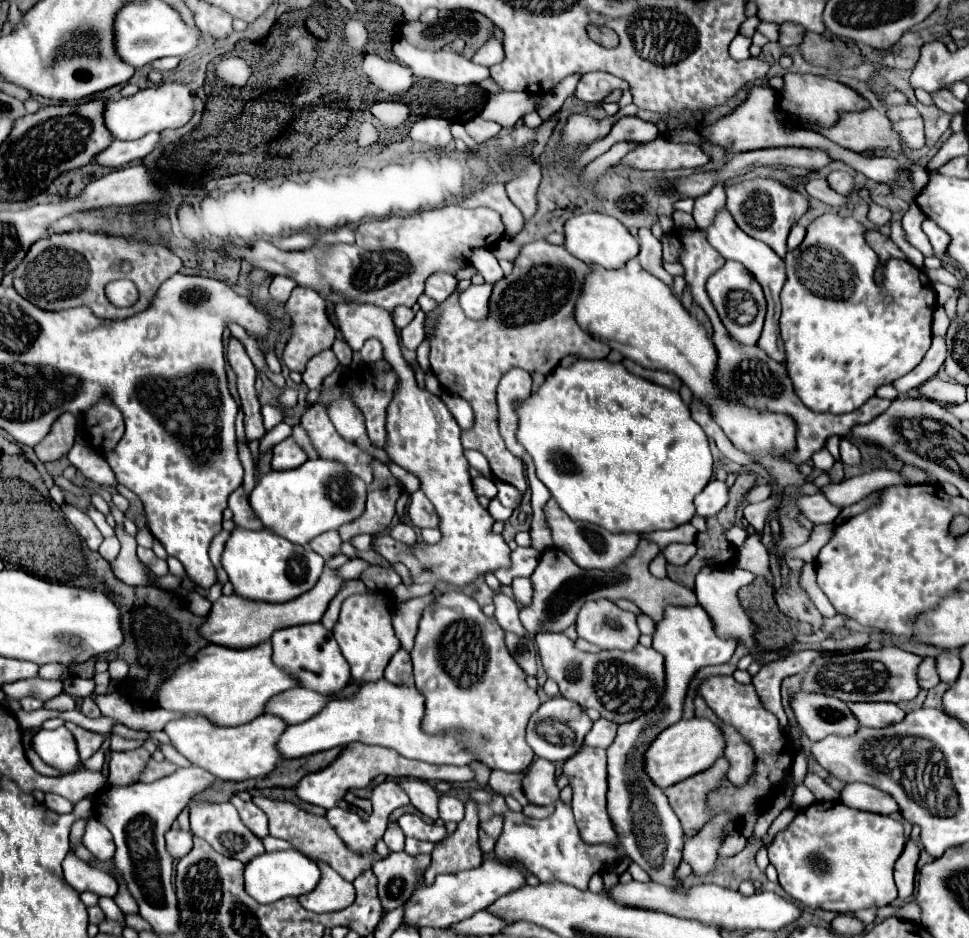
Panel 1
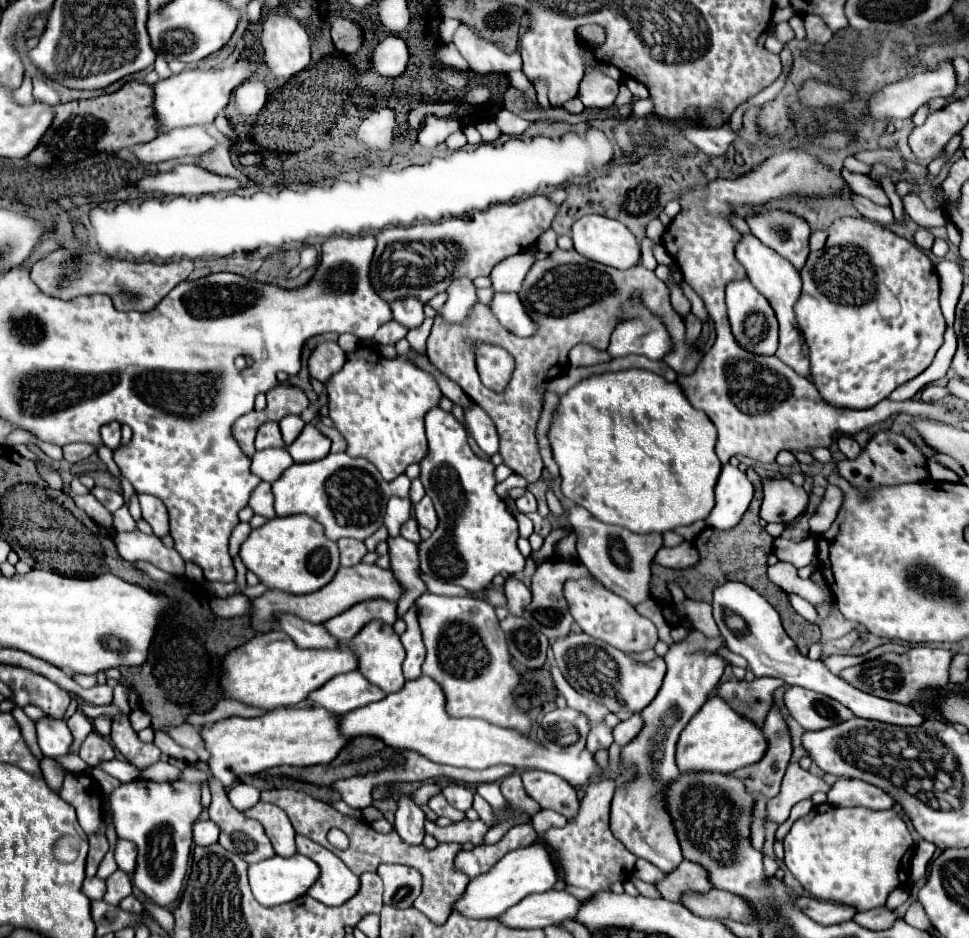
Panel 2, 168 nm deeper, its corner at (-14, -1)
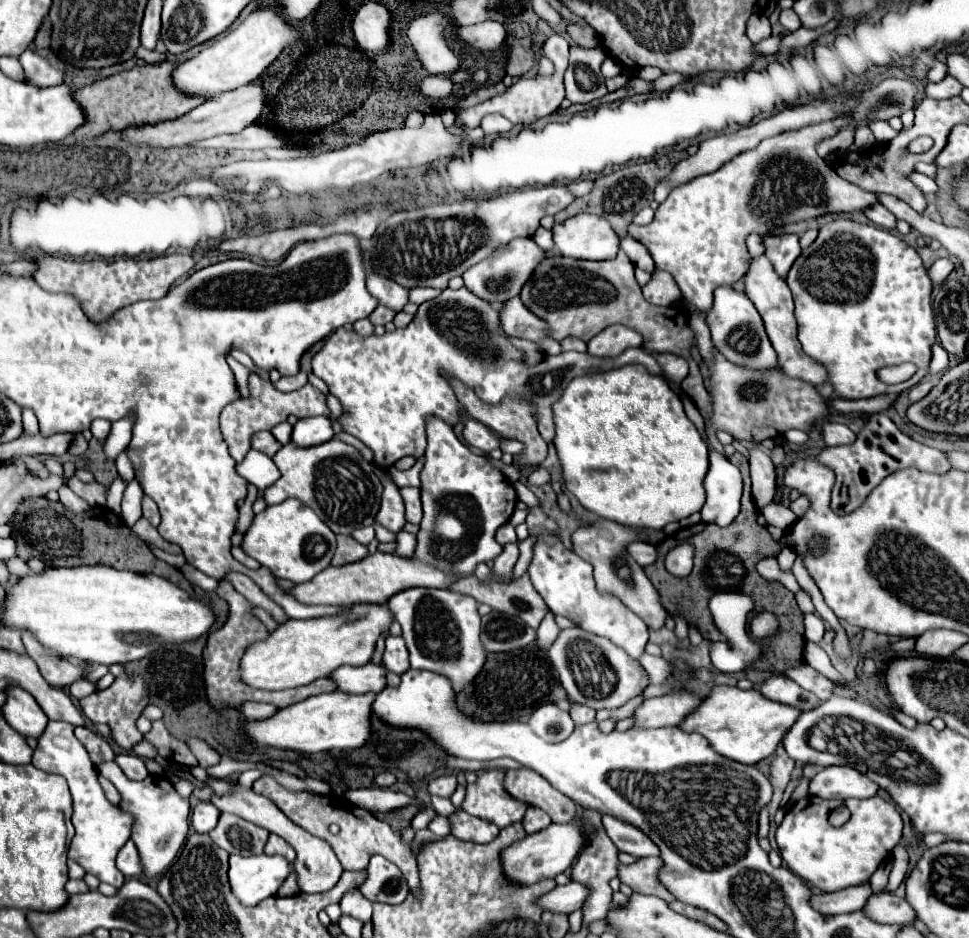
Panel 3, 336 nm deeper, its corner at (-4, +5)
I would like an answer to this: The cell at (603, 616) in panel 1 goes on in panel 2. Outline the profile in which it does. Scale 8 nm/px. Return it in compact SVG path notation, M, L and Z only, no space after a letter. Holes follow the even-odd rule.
M592 579L566 581L564 597L570 603L570 613L572 613L574 621L582 627L584 633L588 633L594 639L600 639L620 651L634 651L634 653L652 649L658 641L654 623L650 619L642 617L626 599L622 599L620 595L602 587L602 583L596 579L594 581Z

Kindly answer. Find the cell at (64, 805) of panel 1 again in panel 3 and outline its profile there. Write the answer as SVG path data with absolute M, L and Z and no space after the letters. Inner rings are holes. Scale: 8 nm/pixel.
M48 721L48 727L44 729L44 735L38 739L38 747L32 757L32 765L46 771L62 775L68 781L70 795L74 799L74 815L72 825L76 829L76 835L72 837L72 843L68 847L68 859L76 861L86 873L96 875L100 881L114 885L116 889L124 885L124 875L116 867L116 855L120 847L130 839L134 817L126 811L122 811L118 805L112 805L100 783L98 783L98 771L94 763L88 759L88 753L84 751L84 745L74 737L74 725L68 725L64 721Z

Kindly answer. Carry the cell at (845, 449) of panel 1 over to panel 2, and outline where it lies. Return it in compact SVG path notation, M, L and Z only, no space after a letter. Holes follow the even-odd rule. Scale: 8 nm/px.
M842 435L842 437L838 439L838 447L840 447L840 451L842 451L848 459L858 457L858 453L862 451L862 447L860 447L860 445L856 443L856 439L850 437L850 435Z

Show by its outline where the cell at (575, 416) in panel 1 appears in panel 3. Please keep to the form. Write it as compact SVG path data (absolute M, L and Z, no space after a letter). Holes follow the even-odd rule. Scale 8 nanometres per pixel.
M624 365L620 369L612 369L612 371L604 371L604 373L594 373L594 375L584 375L584 377L576 377L574 381L570 381L570 385L564 389L560 401L554 403L554 423L556 423L556 437L554 437L554 447L562 465L562 475L564 475L564 483L566 489L576 495L576 499L592 513L616 521L620 525L632 525L632 527L648 527L648 529L664 529L668 523L680 521L690 517L692 513L700 511L704 505L704 475L708 473L708 445L702 439L700 431L694 427L694 423L686 417L684 407L680 397L668 387L668 383L662 377L656 377L652 373L648 373L646 367L640 365Z

